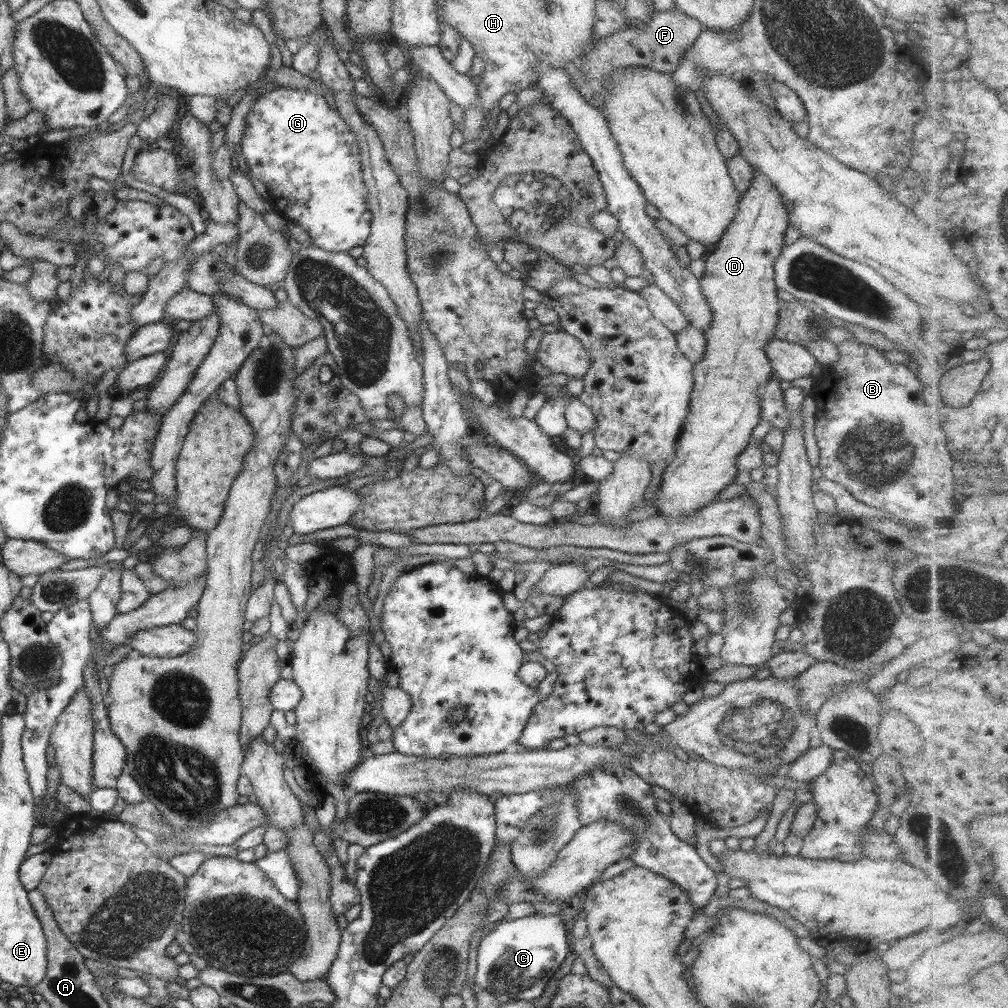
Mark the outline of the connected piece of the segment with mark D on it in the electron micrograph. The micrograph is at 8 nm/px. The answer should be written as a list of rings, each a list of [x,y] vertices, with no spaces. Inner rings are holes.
[[[753,170],[752,184],[740,199],[736,216],[724,231],[723,237],[705,255],[706,269],[704,277],[700,279],[700,290],[712,310],[713,319],[703,332],[706,338],[704,358],[693,365],[695,383],[690,397],[691,410],[688,411],[678,439],[676,456],[668,462],[661,478],[658,501],[655,504],[660,511],[656,515],[679,519],[692,514],[710,501],[717,500],[720,491],[736,482],[737,456],[748,446],[752,430],[762,420],[762,399],[759,396],[768,377],[773,374],[764,348],[768,340],[774,338],[778,324],[780,299],[777,296],[773,267],[784,248],[784,234],[788,226],[788,213],[782,204],[780,193],[768,178]]]

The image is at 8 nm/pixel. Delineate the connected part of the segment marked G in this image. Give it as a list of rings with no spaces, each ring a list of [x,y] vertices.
[[[279,88],[260,94],[246,114],[240,144],[250,176],[264,183],[274,208],[286,221],[306,230],[311,242],[326,252],[348,253],[351,248],[364,246],[371,233],[372,211],[368,206],[369,190],[364,182],[359,142],[326,97],[306,88]]]

